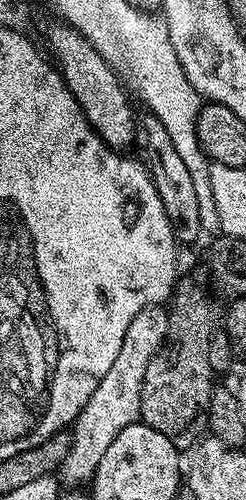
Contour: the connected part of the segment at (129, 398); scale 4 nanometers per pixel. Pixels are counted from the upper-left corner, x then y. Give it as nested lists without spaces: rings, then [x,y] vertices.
[[[154,305],[139,309],[131,325],[127,325],[127,333],[123,333],[123,346],[119,349],[119,357],[115,357],[115,365],[107,369],[107,377],[99,381],[95,393],[91,393],[87,405],[83,405],[77,419],[71,424],[71,445],[59,468],[62,484],[88,484],[95,469],[99,469],[103,453],[107,453],[107,445],[111,445],[111,441],[115,441],[115,437],[119,437],[119,433],[123,433],[127,425],[140,420],[143,373],[147,373],[151,357],[155,357],[155,353],[163,345],[168,324],[168,310],[164,306]]]

